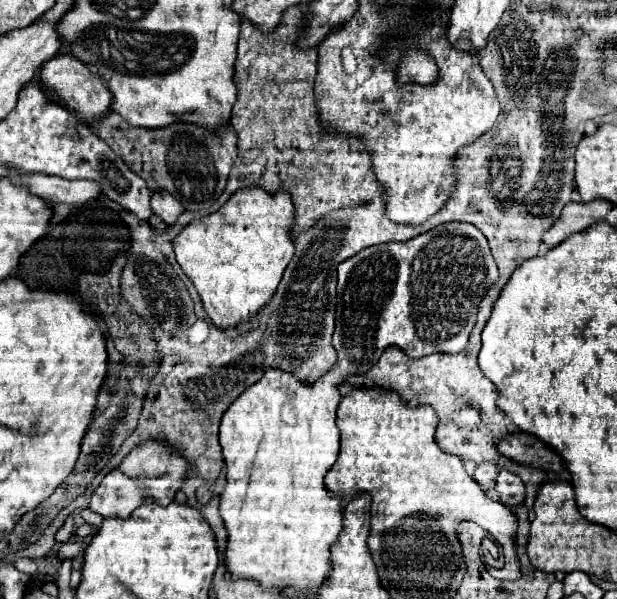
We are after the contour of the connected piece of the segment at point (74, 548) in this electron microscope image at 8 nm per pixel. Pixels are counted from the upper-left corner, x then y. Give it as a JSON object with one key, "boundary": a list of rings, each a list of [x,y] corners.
{"boundary":[[[86,537],[84,539],[84,543],[76,543],[76,541],[66,541],[54,555],[56,555],[56,559],[60,559],[60,561],[64,561],[64,559],[72,559],[72,557],[76,557],[76,555],[80,555],[84,549],[86,549],[86,545],[90,543],[90,537]]]}

